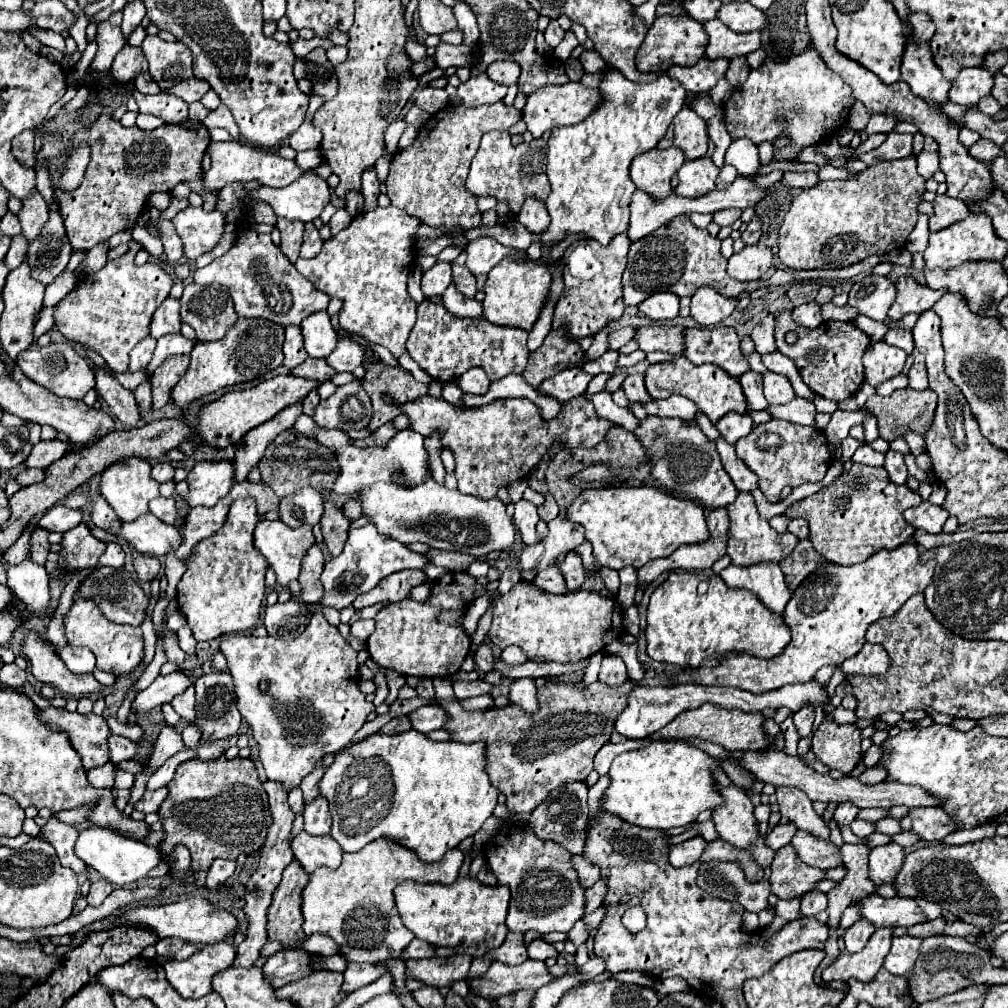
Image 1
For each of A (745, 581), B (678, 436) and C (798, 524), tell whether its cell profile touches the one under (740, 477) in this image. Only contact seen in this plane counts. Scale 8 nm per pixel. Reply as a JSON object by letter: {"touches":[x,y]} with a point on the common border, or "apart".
{"A":"apart","B":{"touches":[724,468]},"C":"apart"}

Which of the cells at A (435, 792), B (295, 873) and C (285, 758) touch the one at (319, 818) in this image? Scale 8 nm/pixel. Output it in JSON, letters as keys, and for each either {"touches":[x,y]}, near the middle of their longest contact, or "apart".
{"A":{"touches":[329,811]},"B":"apart","C":"apart"}

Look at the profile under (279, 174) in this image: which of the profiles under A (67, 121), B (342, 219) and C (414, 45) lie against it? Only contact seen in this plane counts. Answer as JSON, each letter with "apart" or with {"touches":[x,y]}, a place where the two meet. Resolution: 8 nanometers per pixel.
{"A":{"touches":[205,187]},"B":"apart","C":"apart"}

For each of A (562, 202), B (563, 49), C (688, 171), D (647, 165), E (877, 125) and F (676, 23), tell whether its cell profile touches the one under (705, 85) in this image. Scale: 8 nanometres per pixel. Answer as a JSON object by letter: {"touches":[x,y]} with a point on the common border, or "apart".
{"A":{"touches":[678,81]},"B":"apart","C":"apart","D":"apart","E":"apart","F":{"touches":[685,65]}}

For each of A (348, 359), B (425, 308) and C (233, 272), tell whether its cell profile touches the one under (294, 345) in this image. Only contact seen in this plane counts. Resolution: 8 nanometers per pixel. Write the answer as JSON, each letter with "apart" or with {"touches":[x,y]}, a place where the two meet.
{"A":"apart","B":"apart","C":{"touches":[292,325]}}

